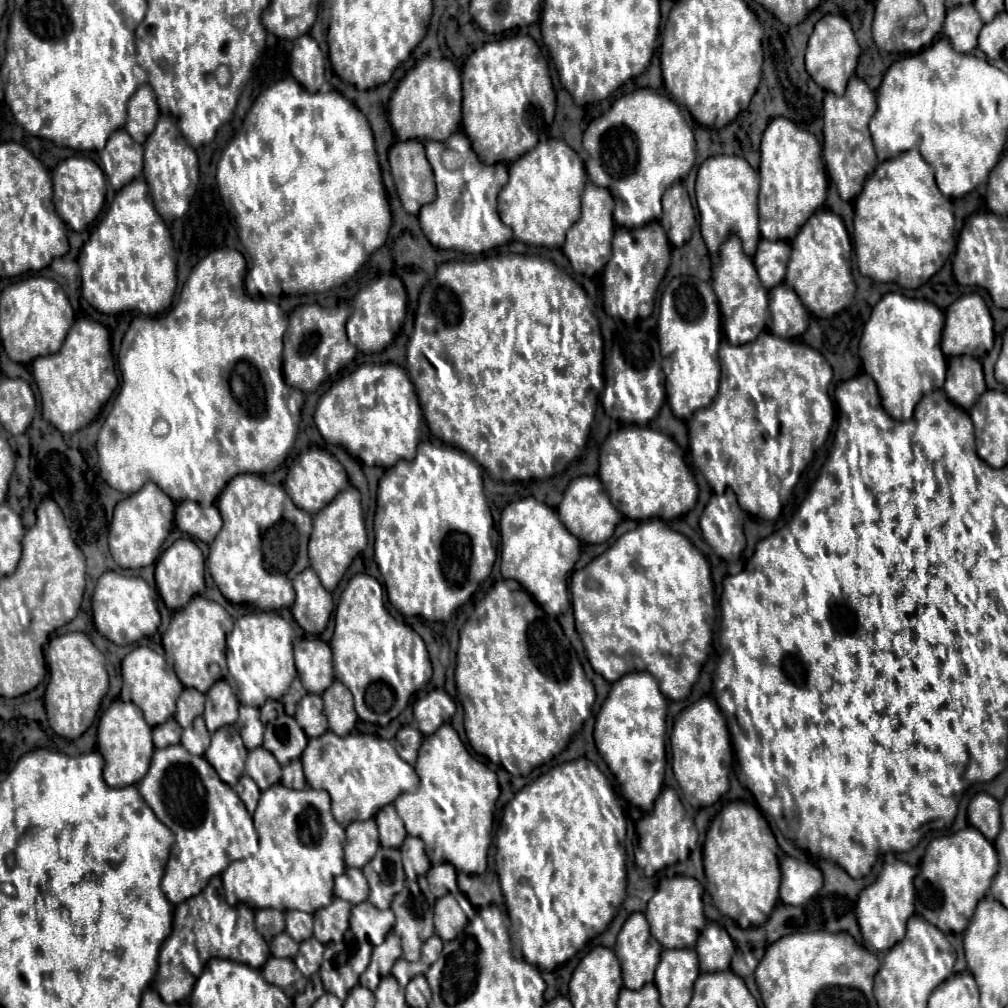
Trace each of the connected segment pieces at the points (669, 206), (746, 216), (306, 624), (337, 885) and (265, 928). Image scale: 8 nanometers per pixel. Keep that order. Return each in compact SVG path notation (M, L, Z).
M680 183L672 185L662 197L662 207L664 217L670 221L668 239L674 247L682 247L692 237L692 229L696 223L694 209L686 189Z
M718 155L708 157L696 175L696 203L700 211L700 229L702 237L710 249L710 255L720 249L720 241L724 237L730 237L736 233L742 241L744 253L752 257L756 253L756 245L760 241L760 229L758 229L758 173L748 165L746 159L736 155Z
M310 567L296 575L294 591L296 591L296 603L292 607L292 615L296 623L306 633L320 635L326 629L334 609L332 595L320 585L320 579Z
M346 869L340 877L336 877L334 881L334 895L350 901L352 905L366 901L368 897L368 883L364 881L362 869Z
M258 909L256 911L256 929L266 941L284 931L284 913L278 909Z

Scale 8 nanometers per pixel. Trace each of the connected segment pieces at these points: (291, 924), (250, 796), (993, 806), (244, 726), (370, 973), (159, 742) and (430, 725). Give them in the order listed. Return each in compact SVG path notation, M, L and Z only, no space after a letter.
M286 911L286 933L302 943L312 937L312 915L304 911Z
M242 775L240 781L234 785L234 791L236 791L238 797L242 799L242 803L246 805L248 813L254 813L256 803L258 803L258 799L260 799L260 789L258 789L258 785L256 785L248 775Z
M988 793L976 795L968 805L968 823L994 841L1000 831L1000 803Z
M240 705L240 717L234 723L234 727L240 731L244 745L248 749L256 749L262 747L262 733L264 727L260 723L260 711L258 707L248 707L248 705Z
M388 933L382 945L374 947L372 953L372 963L370 963L360 975L359 984L374 991L380 983L382 977L390 975L392 965L402 957L402 945L400 937L396 933Z
M168 719L164 725L154 727L154 747L162 749L168 745L178 745L182 735L182 727L176 725L174 719Z
M434 689L414 703L414 719L424 735L432 735L442 723L450 723L456 711L454 701L446 691Z

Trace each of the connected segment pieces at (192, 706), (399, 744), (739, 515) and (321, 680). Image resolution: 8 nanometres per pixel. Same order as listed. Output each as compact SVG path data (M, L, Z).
M184 689L184 693L178 699L178 709L174 719L182 725L188 727L194 717L204 713L204 695L196 689Z
M414 725L402 727L402 729L396 733L396 737L394 737L394 747L396 747L396 751L398 751L400 757L402 757L404 761L408 761L410 765L414 765L416 759L418 759L420 743L422 743L422 733L420 733Z
M730 489L724 495L714 495L710 499L710 503L706 505L702 517L700 517L700 529L702 529L702 535L704 535L706 543L714 549L714 553L718 557L722 557L726 561L738 561L740 553L746 547L746 537L744 537L742 523L744 523L744 511L738 507L736 495Z
M300 639L294 645L296 669L308 693L324 693L334 681L332 651L322 639Z

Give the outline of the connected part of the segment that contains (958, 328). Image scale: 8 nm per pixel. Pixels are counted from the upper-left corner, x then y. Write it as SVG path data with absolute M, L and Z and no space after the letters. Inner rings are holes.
M978 293L962 295L946 309L946 325L942 333L942 351L944 355L972 355L976 359L984 357L994 345L994 329L992 329L992 317L984 303L984 299Z

